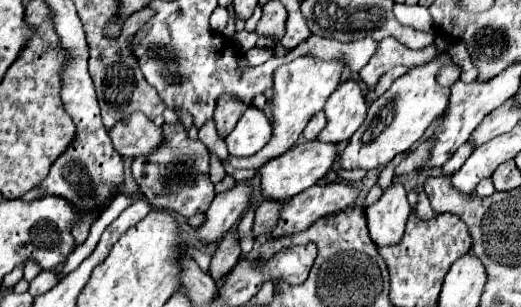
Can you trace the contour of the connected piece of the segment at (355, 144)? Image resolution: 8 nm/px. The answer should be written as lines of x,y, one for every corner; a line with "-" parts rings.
448,54
438,60
432,60
424,66
412,68
408,74
400,76
370,108
364,124
350,138
348,146
338,154
338,164
344,170
364,168
372,170
386,166
396,154
410,150
426,132
426,128
436,122
448,106
450,88
444,88
436,82
436,72
448,64

